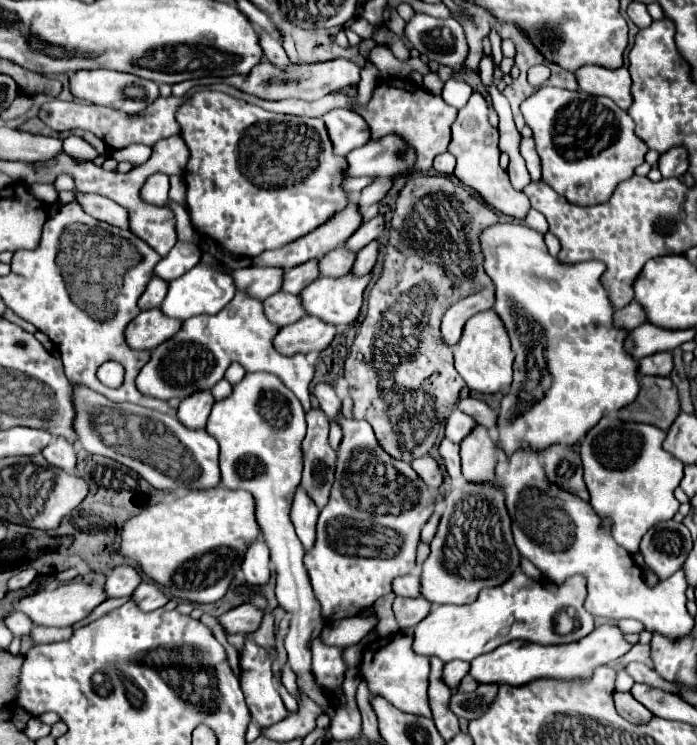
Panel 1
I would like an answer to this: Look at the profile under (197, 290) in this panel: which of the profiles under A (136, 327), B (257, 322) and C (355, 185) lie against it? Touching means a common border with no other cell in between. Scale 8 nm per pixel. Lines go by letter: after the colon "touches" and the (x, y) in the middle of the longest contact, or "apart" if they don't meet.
A: touches (168, 315)
B: touches (212, 314)
C: apart

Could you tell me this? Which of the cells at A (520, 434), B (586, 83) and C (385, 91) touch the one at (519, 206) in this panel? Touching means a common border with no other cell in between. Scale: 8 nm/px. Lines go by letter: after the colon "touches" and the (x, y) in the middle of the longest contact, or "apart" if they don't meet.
A: touches (514, 220)
B: apart
C: touches (450, 130)

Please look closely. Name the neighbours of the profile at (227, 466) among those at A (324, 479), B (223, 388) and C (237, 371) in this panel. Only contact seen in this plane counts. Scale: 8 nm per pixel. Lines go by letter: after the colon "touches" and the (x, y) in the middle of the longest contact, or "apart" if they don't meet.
A: touches (301, 450)
B: touches (226, 397)
C: touches (241, 380)

